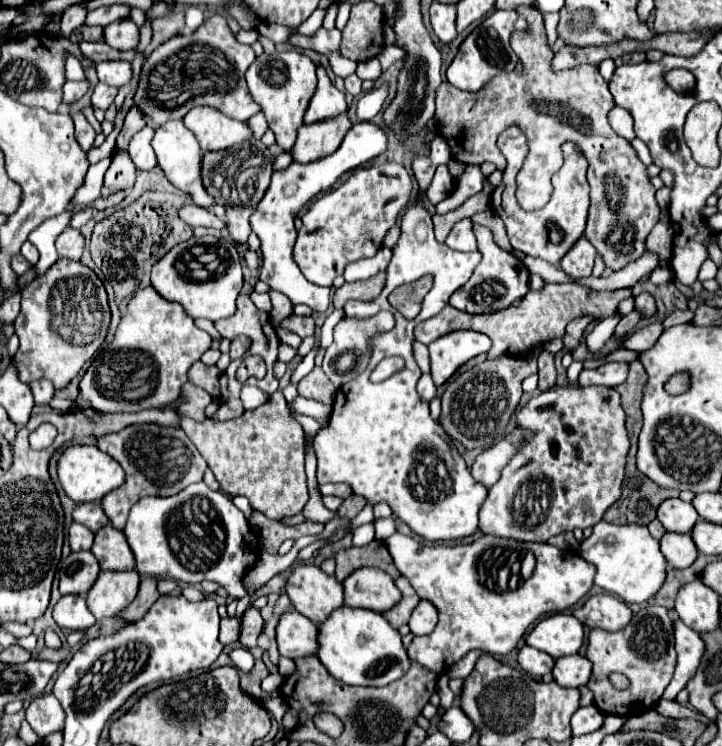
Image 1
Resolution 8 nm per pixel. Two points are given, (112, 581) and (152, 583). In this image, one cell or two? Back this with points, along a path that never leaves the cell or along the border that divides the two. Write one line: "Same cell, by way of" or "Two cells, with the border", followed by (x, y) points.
Two cells, with the border (119, 616), (120, 612), (123, 612), (126, 608), (128, 608), (128, 606), (136, 599), (136, 596), (138, 595), (139, 585), (141, 582), (141, 577)

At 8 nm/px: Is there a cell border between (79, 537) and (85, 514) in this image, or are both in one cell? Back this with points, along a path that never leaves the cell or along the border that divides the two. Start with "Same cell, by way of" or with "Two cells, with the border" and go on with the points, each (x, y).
Two cells, with the border (74, 522), (84, 524), (84, 526), (87, 526), (88, 528), (90, 528), (90, 530), (92, 530), (92, 532), (95, 533)

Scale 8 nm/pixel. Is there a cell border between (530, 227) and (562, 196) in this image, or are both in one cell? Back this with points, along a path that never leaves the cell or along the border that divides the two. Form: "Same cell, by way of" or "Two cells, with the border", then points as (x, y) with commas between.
Same cell, by way of (546, 213)

